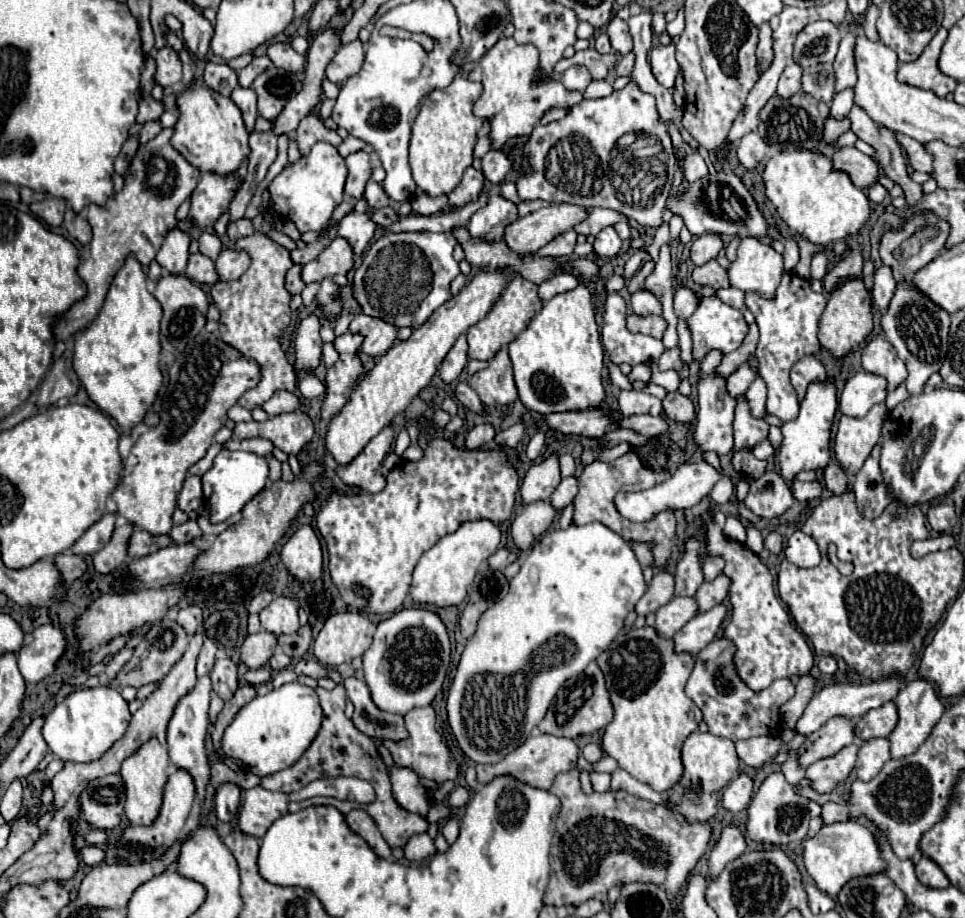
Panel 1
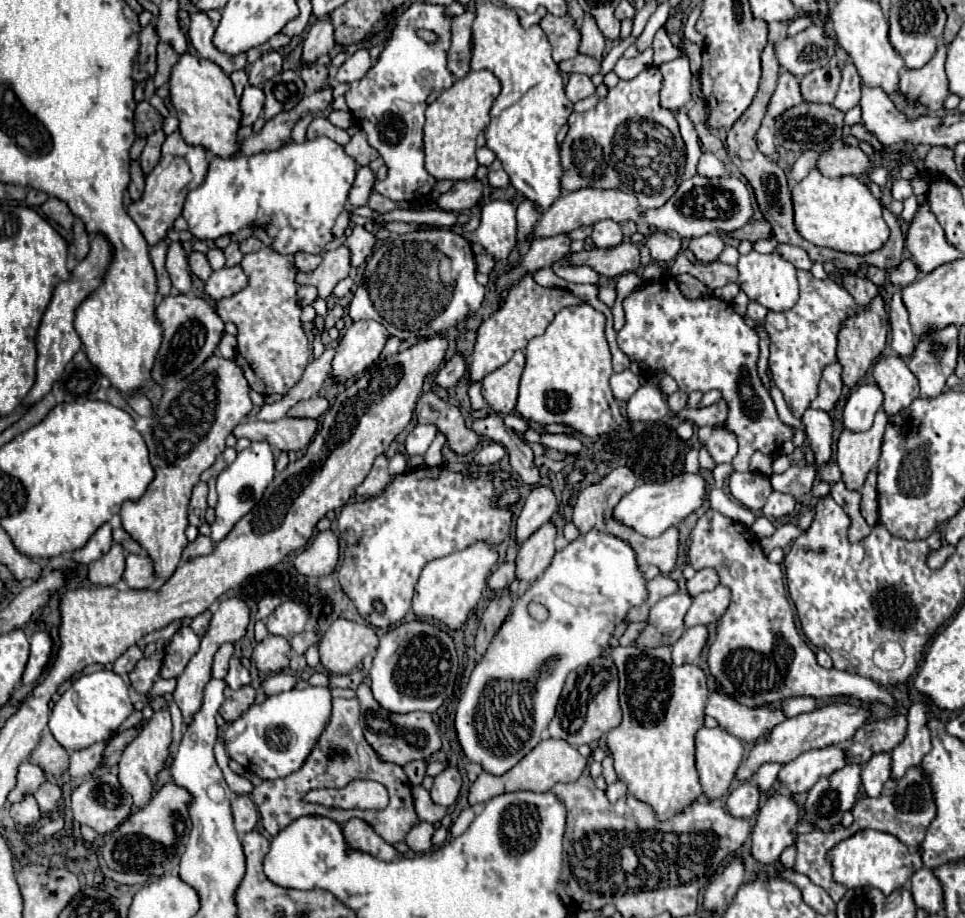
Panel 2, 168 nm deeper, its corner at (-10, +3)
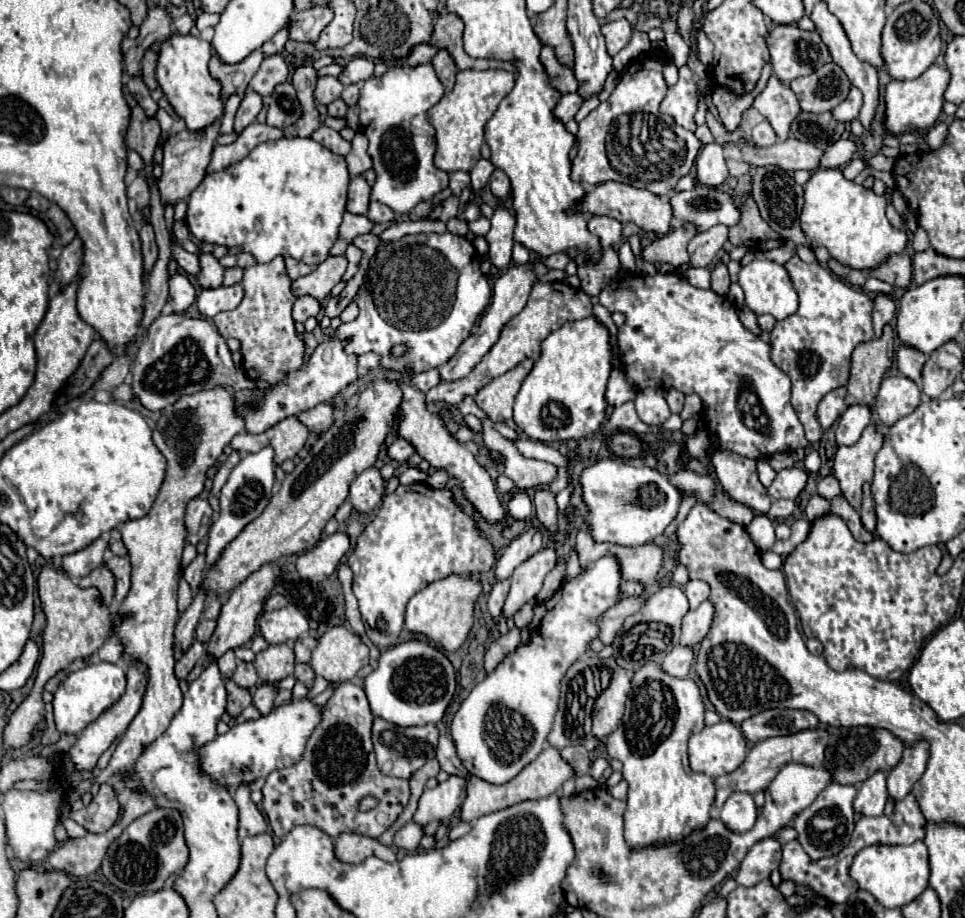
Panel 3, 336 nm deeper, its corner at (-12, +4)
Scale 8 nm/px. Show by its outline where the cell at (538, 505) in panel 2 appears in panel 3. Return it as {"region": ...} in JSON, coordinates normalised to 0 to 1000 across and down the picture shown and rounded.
{"region":[[[559,573],[546,575],[542,582],[538,582],[534,588],[530,588],[530,593],[521,601],[521,606],[515,610],[515,614],[513,614],[515,632],[527,630],[530,623],[534,621],[534,617],[538,617],[542,610],[550,608],[561,597],[563,597],[563,577]]]}

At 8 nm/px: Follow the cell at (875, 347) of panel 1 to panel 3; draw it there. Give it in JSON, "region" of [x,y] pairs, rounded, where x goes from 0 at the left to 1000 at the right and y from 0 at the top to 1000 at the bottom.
{"region":[[[936,407],[917,410],[909,427],[907,451],[913,462],[923,464],[927,458],[942,453],[952,442],[952,436],[954,425],[944,412]]]}

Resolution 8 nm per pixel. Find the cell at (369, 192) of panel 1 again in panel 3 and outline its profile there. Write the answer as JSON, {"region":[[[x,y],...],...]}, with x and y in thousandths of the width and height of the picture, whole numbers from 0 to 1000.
{"region":[[[384,218],[380,235],[382,235],[387,242],[405,242],[405,240],[409,237],[409,231],[407,231],[405,227],[401,227],[399,222],[395,222],[395,220],[391,220],[391,218]]]}

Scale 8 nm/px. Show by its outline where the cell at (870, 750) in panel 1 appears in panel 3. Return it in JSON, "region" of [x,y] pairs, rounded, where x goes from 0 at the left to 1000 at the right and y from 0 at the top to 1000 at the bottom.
{"region":[[[911,839],[890,856],[884,880],[886,885],[894,889],[913,889],[919,867],[921,865],[919,865],[919,854],[917,854],[917,841]]]}

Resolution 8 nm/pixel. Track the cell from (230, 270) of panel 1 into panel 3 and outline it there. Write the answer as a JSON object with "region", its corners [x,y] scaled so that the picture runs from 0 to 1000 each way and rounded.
{"region":[[[250,309],[210,314],[206,325],[204,325],[204,333],[212,346],[221,346],[225,340],[246,336],[250,325],[252,325],[252,312]]]}

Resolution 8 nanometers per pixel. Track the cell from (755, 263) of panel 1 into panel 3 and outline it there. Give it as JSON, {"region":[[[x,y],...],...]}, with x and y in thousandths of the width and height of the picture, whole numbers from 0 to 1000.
{"region":[[[782,281],[778,283],[774,290],[768,292],[766,296],[766,309],[772,318],[772,331],[787,344],[787,342],[799,342],[803,344],[805,349],[811,349],[820,342],[826,340],[826,333],[828,333],[828,327],[826,327],[826,318],[822,314],[822,307],[816,298],[816,294],[801,285],[801,283],[795,283],[795,281]]]}

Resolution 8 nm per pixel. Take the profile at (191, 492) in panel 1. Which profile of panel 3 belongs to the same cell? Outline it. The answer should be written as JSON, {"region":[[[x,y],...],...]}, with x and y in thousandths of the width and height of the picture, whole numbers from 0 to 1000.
{"region":[[[200,542],[194,549],[192,573],[194,573],[194,588],[198,593],[204,593],[215,582],[219,573],[219,562],[221,562],[221,556],[212,542]]]}

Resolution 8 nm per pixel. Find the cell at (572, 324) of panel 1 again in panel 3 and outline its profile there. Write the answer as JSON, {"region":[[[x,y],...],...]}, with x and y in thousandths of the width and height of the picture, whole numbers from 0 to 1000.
{"region":[[[617,346],[594,349],[573,359],[561,373],[561,388],[540,418],[532,458],[552,479],[581,481],[615,475],[629,455],[629,414],[633,407],[633,375],[629,357]]]}

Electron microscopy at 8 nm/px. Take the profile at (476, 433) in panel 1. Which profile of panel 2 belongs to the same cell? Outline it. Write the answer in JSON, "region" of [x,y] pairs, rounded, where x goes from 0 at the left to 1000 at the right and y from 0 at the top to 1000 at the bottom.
{"region":[[[442,426],[432,435],[430,452],[432,461],[451,463],[453,469],[461,474],[463,487],[474,496],[488,493],[496,483],[494,472],[482,465],[478,448],[472,441],[453,432],[449,426]]]}

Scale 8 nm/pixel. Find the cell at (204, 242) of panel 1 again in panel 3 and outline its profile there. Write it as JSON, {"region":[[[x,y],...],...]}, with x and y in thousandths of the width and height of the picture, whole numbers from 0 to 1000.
{"region":[[[217,275],[217,277],[208,277],[206,285],[208,285],[208,296],[204,301],[206,309],[210,314],[229,312],[231,309],[231,290],[227,288],[227,283]]]}

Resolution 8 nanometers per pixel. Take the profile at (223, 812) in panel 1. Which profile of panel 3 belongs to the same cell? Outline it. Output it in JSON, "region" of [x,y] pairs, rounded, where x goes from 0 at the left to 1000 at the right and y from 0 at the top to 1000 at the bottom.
{"region":[[[248,854],[241,863],[241,869],[248,878],[248,913],[252,915],[254,911],[264,911],[268,906],[277,904],[277,895],[264,874],[258,867],[258,854]]]}

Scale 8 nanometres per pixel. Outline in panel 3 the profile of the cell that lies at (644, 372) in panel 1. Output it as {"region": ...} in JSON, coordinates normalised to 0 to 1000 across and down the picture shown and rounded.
{"region":[[[637,401],[635,405],[633,405],[633,412],[631,412],[631,416],[629,416],[629,429],[627,429],[627,434],[629,434],[629,440],[631,442],[644,442],[644,440],[648,440],[648,438],[652,438],[652,436],[658,436],[658,420],[650,414],[650,410],[648,410],[648,405],[646,403],[641,403],[641,401]]]}

